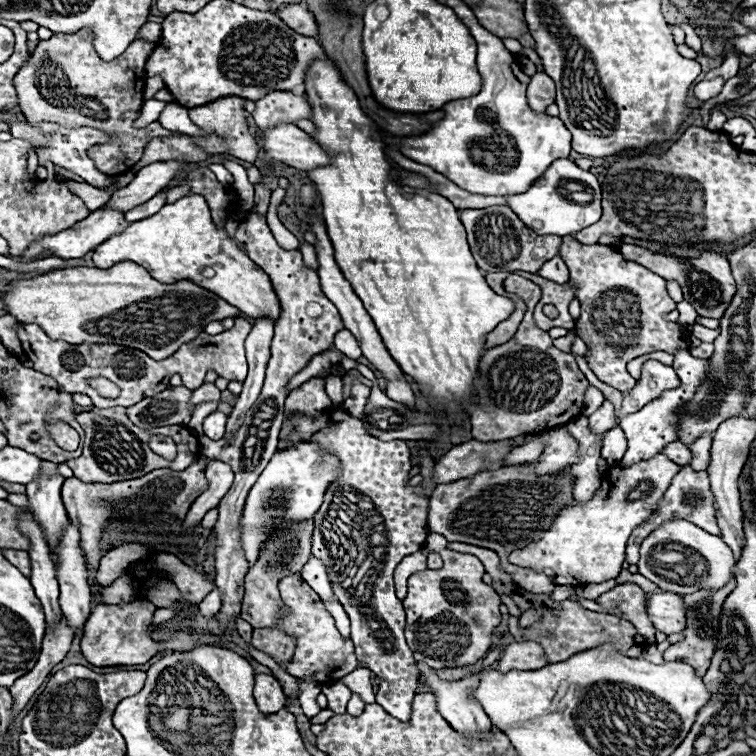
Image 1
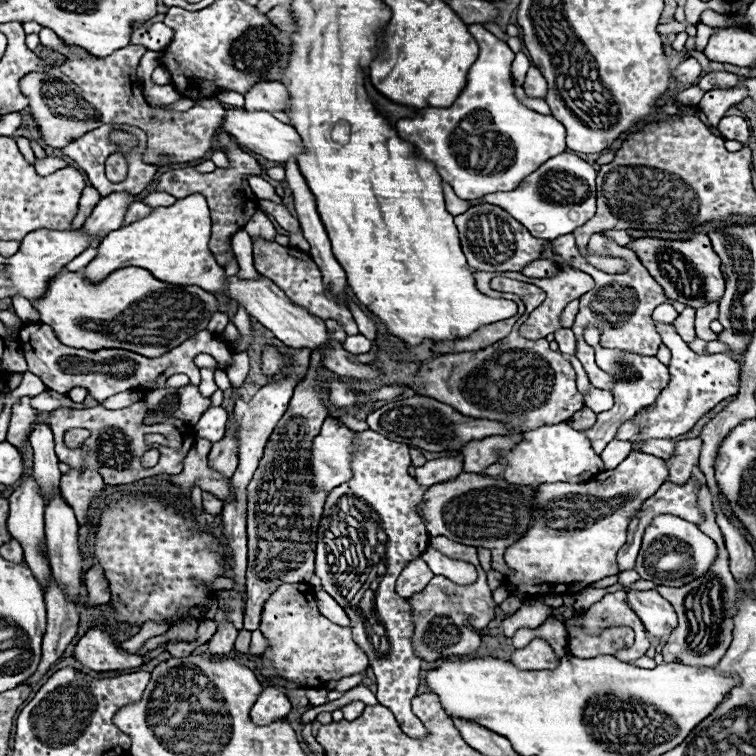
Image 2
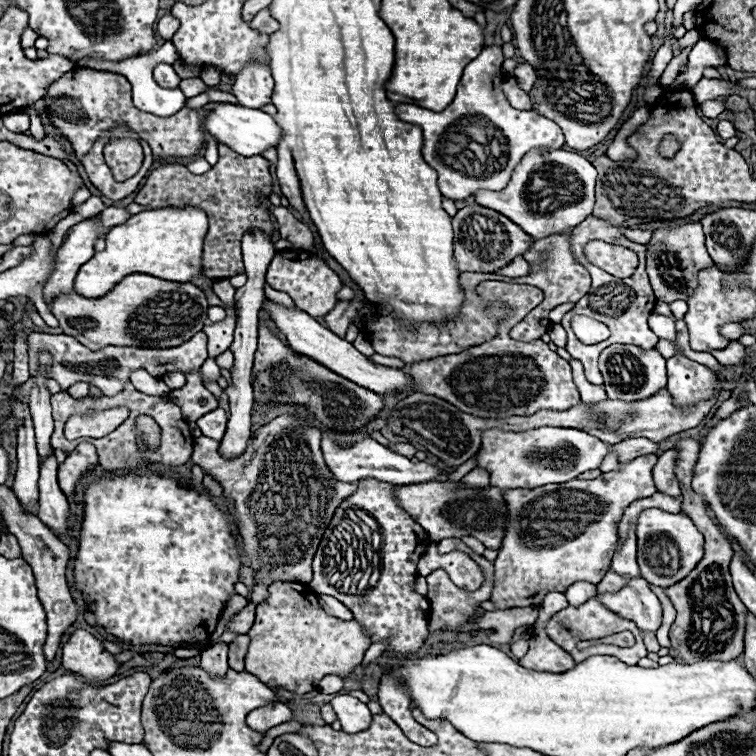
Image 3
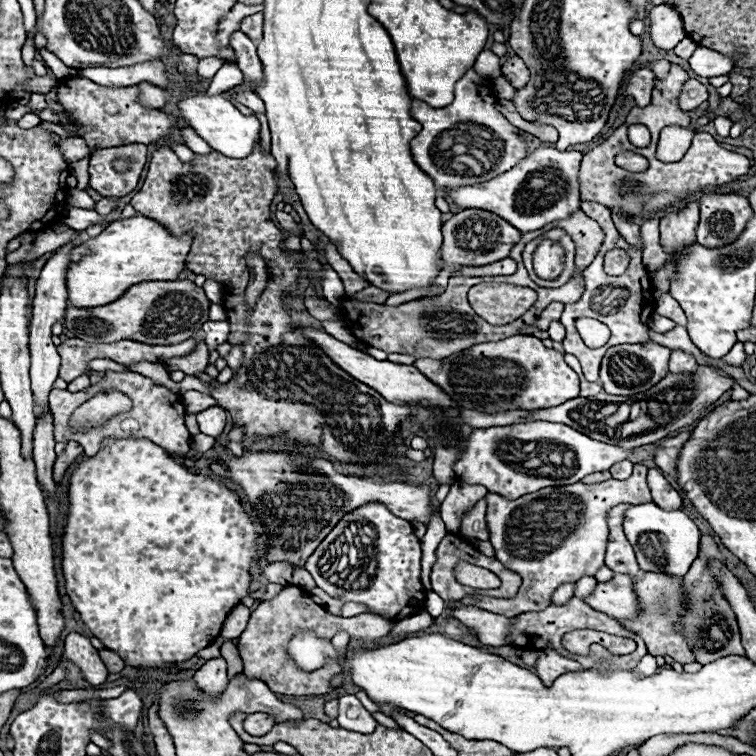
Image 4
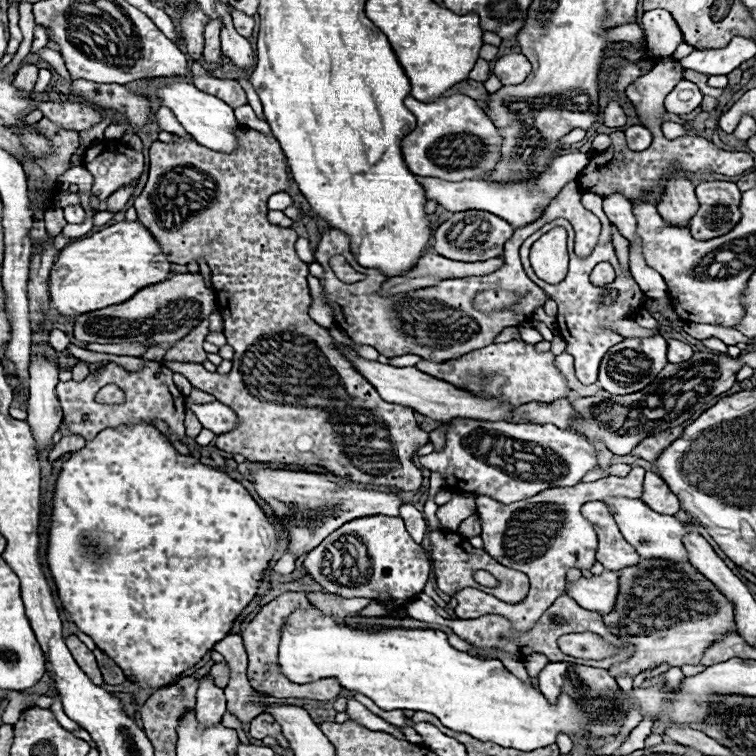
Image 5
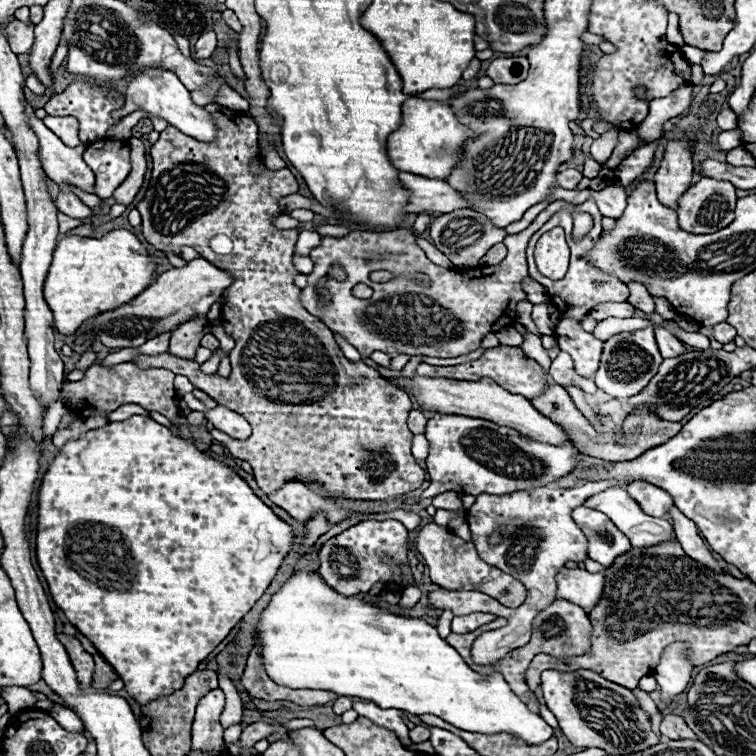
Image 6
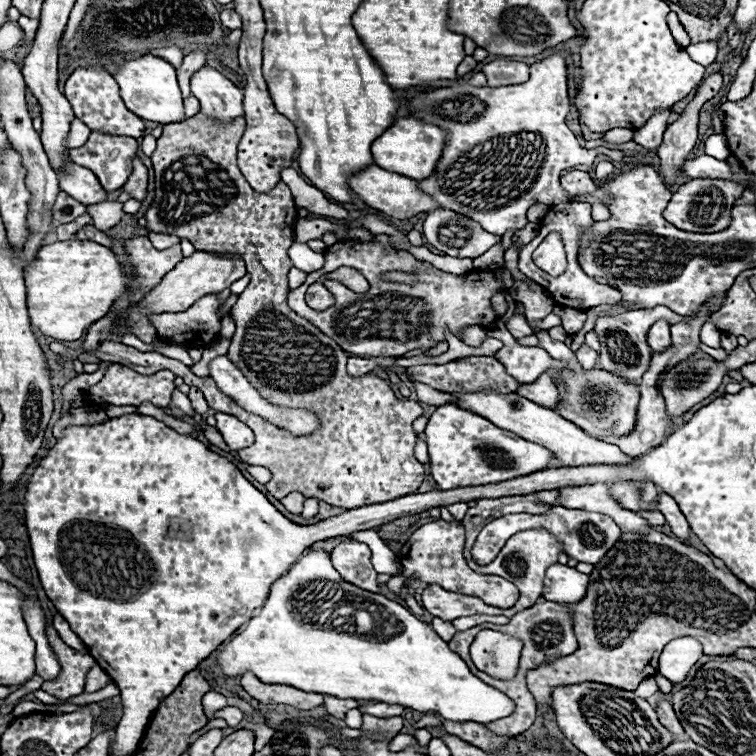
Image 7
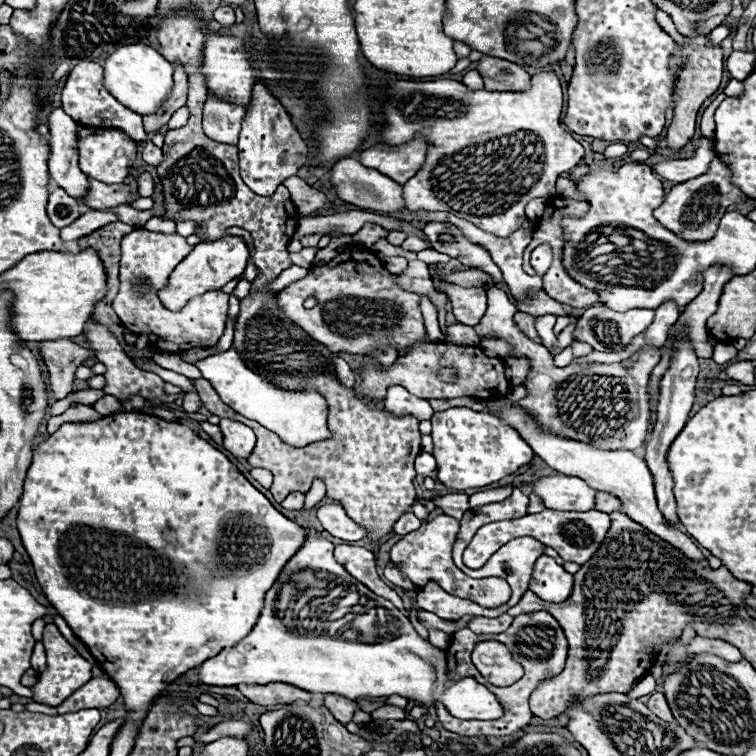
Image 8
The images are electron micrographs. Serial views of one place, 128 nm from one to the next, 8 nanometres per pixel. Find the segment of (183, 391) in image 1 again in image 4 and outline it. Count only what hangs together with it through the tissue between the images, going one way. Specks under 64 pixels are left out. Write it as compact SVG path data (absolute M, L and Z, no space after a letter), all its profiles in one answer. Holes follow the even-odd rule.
M200 340L198 350L194 350L194 354L190 354L190 358L172 358L166 364L178 366L178 370L182 370L186 376L200 376L208 366L208 348L206 348L204 340ZM190 390L190 392L184 392L184 394L182 394L182 404L186 406L186 412L188 412L188 414L198 414L200 410L206 410L206 408L218 404L218 402L216 402L212 396L208 396L208 394Z

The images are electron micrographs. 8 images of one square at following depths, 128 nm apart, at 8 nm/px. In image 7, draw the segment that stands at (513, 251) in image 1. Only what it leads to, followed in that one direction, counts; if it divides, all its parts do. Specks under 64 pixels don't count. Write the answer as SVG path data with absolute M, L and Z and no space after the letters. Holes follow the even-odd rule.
M444 208L428 214L424 220L424 236L440 252L470 260L482 256L500 242L500 236L486 232L476 220Z

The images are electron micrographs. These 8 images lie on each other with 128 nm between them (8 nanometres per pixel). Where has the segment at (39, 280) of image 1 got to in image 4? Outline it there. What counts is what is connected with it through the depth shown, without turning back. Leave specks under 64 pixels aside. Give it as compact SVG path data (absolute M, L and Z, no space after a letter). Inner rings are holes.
M168 280L168 282L138 282L132 284L118 300L98 308L76 308L66 306L64 328L72 336L86 342L118 342L136 340L144 344L164 346L180 344L194 336L204 322L208 322L208 306L204 290L190 280Z

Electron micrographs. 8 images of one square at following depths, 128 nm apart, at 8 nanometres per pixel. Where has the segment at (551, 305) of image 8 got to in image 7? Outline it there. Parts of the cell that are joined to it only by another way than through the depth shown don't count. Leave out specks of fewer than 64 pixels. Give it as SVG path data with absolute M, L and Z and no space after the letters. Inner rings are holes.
M554 306L554 314L558 314L562 318L562 327L568 334L578 332L586 322L586 312L570 310L566 306Z

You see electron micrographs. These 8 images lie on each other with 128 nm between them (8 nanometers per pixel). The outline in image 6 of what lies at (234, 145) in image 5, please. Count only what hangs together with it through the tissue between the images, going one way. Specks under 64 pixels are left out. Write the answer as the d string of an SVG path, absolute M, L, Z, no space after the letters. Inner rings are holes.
M162 68L142 70L138 76L134 76L128 82L125 104L116 114L118 118L122 118L136 110L146 110L148 114L160 116L160 118L168 120L168 124L176 126L178 130L182 130L184 134L188 134L200 142L214 142L214 138L216 138L216 124L214 124L212 114L204 106L194 104L190 90L170 70L162 70Z

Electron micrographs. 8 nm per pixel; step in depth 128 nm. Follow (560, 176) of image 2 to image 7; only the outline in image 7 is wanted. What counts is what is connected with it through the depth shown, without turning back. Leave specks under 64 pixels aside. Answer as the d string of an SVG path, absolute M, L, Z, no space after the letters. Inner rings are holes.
M376 164L370 166L370 170L362 170L362 174L354 174L354 178L350 178L350 188L370 208L376 208L376 210L380 210L380 212L384 212L388 216L400 218L400 220L402 218L412 218L412 216L416 216L420 212L430 212L430 210L440 208L440 204L434 200L434 196L420 190L418 180L406 178L402 174L396 174L396 172L382 170Z

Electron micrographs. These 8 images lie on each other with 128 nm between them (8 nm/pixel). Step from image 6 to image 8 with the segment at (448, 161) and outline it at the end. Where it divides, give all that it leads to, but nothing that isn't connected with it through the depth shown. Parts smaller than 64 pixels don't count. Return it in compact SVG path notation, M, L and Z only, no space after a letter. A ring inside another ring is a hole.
M414 134L414 138L406 144L392 146L386 150L380 150L376 146L364 150L360 154L360 162L368 168L374 168L396 182L406 182L410 180L426 162L426 152L428 152L430 142L422 134Z

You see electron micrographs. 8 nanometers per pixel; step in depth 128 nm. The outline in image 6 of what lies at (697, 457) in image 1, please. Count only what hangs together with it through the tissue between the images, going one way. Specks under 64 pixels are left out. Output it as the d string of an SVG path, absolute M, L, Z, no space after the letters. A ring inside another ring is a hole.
M634 480L630 486L626 486L626 490L642 506L642 510L646 510L646 514L666 516L668 510L674 506L674 498L666 490L646 480Z

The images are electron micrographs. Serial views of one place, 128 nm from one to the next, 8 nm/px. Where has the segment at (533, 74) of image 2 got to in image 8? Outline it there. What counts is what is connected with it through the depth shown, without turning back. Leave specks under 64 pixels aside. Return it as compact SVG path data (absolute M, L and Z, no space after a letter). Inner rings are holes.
M484 56L478 62L478 72L484 78L484 88L486 90L526 90L528 84L530 84L530 74L522 66L518 66L514 62L508 62L508 60L502 60L502 58Z

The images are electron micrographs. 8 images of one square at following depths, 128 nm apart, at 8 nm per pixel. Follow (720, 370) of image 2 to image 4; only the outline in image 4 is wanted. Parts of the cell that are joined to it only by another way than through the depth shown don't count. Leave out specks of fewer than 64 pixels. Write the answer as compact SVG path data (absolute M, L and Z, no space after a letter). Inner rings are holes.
M652 314L648 324L650 324L650 328L652 328L654 332L668 332L670 326L674 326L674 322L672 322L670 318L664 318L664 316L660 316L660 314ZM672 352L670 356L670 372L672 374L684 374L684 372L696 372L698 364L690 354L682 354L682 352Z

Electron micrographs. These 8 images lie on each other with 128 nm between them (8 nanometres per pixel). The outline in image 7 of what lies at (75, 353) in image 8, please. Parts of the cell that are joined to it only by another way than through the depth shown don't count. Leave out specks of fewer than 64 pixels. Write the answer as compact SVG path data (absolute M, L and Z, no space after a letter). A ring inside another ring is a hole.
M202 112L178 126L164 126L162 138L150 156L156 190L150 208L144 212L146 230L176 234L178 238L190 240L196 250L240 256L244 260L250 284L240 296L230 296L220 308L222 316L230 312L236 322L230 360L248 374L248 382L264 400L276 406L314 410L320 428L308 436L294 436L246 412L230 396L222 394L214 380L196 376L190 366L160 352L140 352L132 346L106 340L100 344L96 356L126 364L142 374L166 368L184 378L188 386L202 390L216 412L222 410L246 422L254 430L256 440L248 448L238 450L240 460L272 472L266 490L278 500L290 494L290 490L298 490L308 498L320 498L348 510L414 494L424 480L424 464L412 460L416 444L412 422L422 414L422 408L418 402L400 400L390 384L374 374L350 376L346 372L346 352L286 304L290 292L288 270L292 268L288 248L294 244L292 224L310 213L303 208L296 210L290 188L284 182L278 182L268 194L256 194L250 188L236 164L244 130L244 116L224 126L214 126L212 118Z

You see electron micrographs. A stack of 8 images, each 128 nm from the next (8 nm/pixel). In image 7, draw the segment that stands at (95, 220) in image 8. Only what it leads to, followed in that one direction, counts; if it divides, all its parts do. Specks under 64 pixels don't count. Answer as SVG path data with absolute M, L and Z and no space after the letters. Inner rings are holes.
M82 214L80 218L76 218L74 222L68 222L68 224L60 224L58 228L56 228L56 234L58 234L58 238L70 238L70 236L74 236L82 226L86 226L86 224L92 224L92 218L88 216L88 214Z

